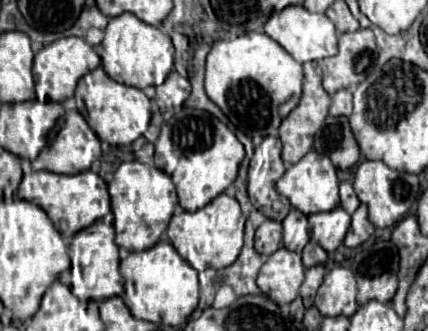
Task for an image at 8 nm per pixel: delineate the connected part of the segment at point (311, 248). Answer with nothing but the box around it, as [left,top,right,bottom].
[303,241,327,269]

